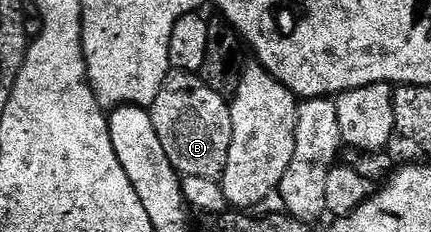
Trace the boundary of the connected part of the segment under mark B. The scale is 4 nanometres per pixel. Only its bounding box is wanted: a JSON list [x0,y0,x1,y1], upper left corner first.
[148,70,231,180]

